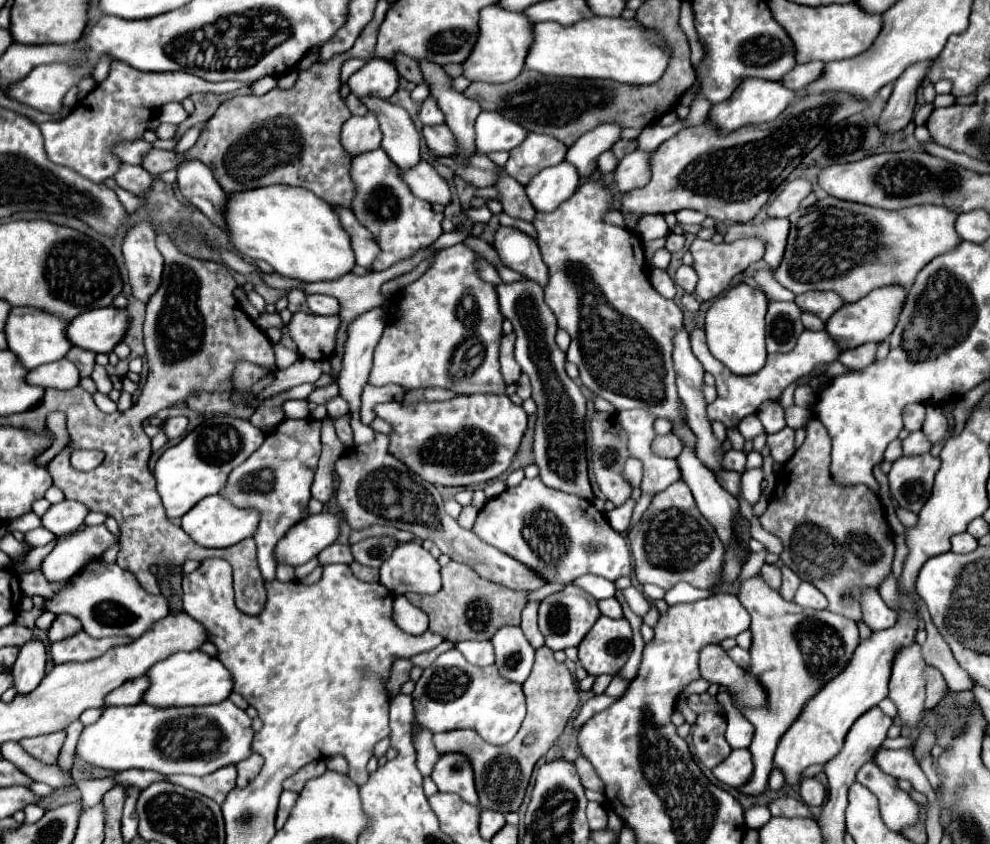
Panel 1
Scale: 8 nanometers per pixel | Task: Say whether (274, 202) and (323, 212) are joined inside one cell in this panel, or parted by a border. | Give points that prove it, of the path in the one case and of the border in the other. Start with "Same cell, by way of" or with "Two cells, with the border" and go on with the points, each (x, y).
Same cell, by way of (298, 212)

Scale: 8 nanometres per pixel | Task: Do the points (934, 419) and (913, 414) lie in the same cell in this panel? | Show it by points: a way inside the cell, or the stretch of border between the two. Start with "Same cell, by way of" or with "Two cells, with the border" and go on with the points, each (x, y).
Two cells, with the border (922, 430), (923, 421), (926, 413), (926, 406)

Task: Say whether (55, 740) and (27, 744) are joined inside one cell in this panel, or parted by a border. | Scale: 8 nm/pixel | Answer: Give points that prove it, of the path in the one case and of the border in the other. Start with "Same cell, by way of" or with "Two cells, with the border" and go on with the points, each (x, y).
Same cell, by way of (41, 742)

